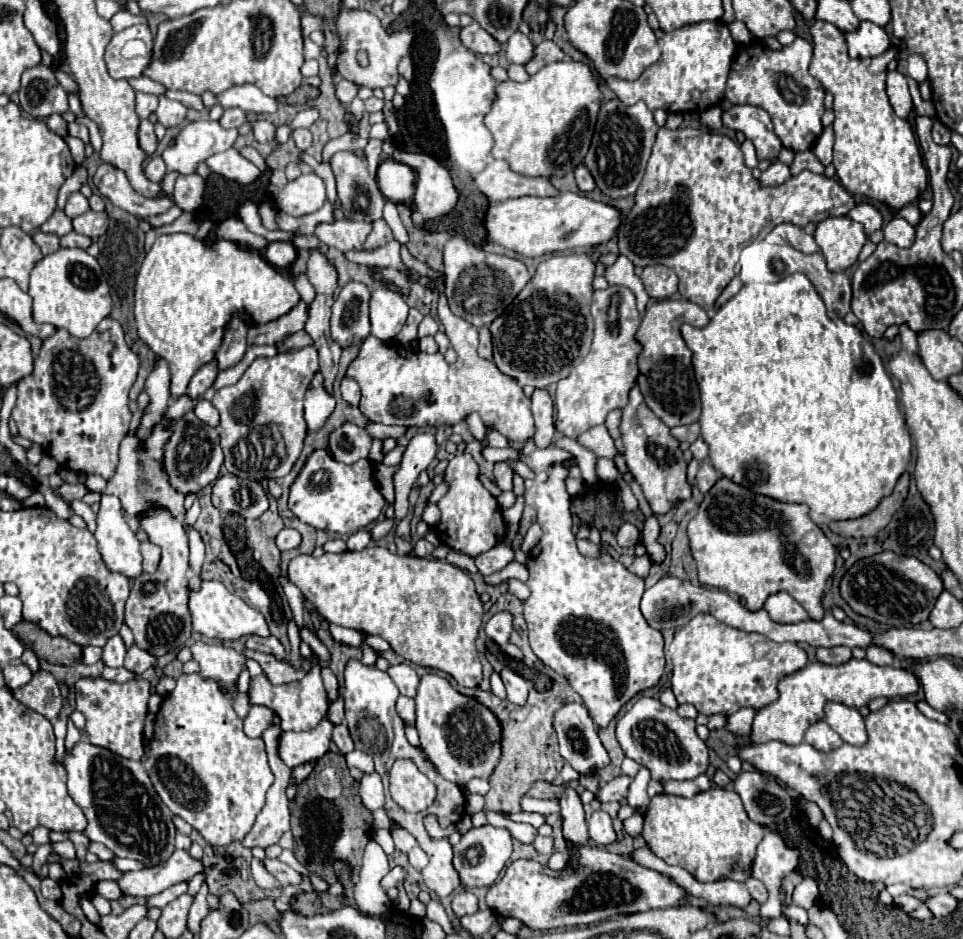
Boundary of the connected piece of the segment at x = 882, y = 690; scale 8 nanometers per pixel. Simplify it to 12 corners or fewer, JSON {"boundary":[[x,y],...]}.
{"boundary":[[868,659],[808,663],[784,677],[780,697],[756,713],[752,743],[802,743],[838,701],[920,689],[902,667]]}

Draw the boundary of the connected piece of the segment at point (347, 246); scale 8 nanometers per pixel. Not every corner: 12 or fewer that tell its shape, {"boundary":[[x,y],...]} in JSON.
{"boundary":[[334,221],[316,235],[340,251],[360,251],[370,223]]}

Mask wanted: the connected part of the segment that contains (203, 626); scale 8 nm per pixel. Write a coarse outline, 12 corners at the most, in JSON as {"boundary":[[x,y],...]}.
{"boundary":[[220,581],[190,593],[194,631],[270,635],[264,615]]}

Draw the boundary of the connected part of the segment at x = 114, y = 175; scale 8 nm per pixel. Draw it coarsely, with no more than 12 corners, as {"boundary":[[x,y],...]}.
{"boundary":[[102,163],[94,175],[100,195],[136,215],[168,211],[168,197],[136,193],[124,171]]}

